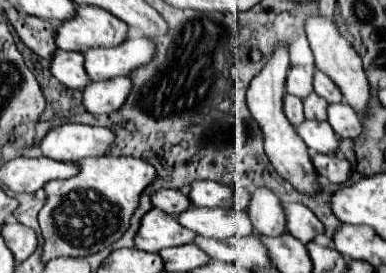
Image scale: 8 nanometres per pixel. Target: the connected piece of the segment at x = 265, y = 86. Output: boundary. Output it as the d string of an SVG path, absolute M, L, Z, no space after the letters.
M279 43L275 47L275 51L271 53L269 61L265 63L265 67L261 69L261 73L257 77L253 77L249 89L247 89L247 105L249 111L253 115L253 119L259 123L261 133L263 133L263 143L265 143L265 153L269 157L269 161L273 163L275 171L287 179L289 183L293 183L295 189L313 195L319 191L319 187L315 185L315 169L313 163L309 159L307 153L307 145L303 143L303 139L295 133L293 125L287 121L287 117L283 115L283 95L285 95L285 75L289 71L289 49L285 43Z

